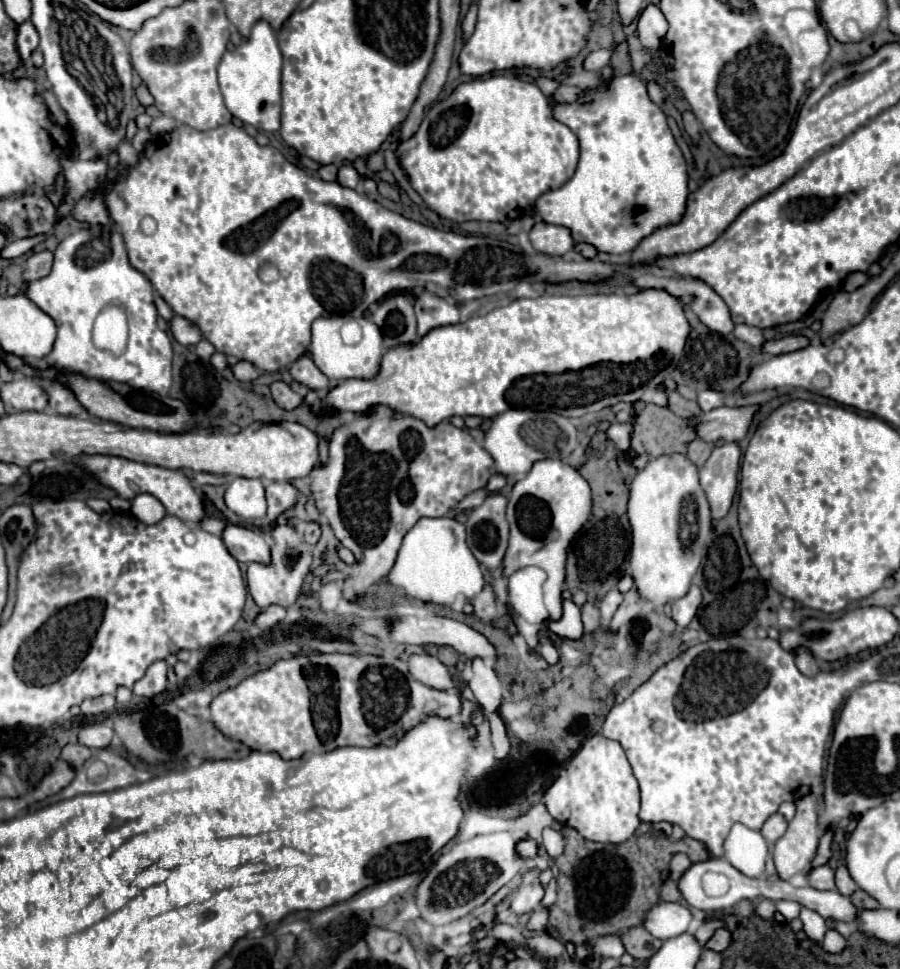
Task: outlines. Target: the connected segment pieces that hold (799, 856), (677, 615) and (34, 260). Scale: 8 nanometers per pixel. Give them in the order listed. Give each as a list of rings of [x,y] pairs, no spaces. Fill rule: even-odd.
[[[815,794],[797,800],[797,814],[789,822],[789,830],[773,846],[773,862],[781,880],[789,880],[799,872],[807,872],[819,844],[817,798]]]
[[[693,584],[683,598],[679,598],[679,600],[675,600],[675,602],[671,604],[671,610],[673,610],[671,618],[675,620],[677,626],[685,628],[685,626],[693,620],[693,616],[697,614],[699,604],[701,604],[701,590]]]
[[[43,250],[43,252],[35,252],[33,256],[29,256],[25,270],[23,270],[23,282],[29,284],[31,280],[39,280],[43,276],[47,276],[51,272],[51,264],[53,264],[53,252]]]

